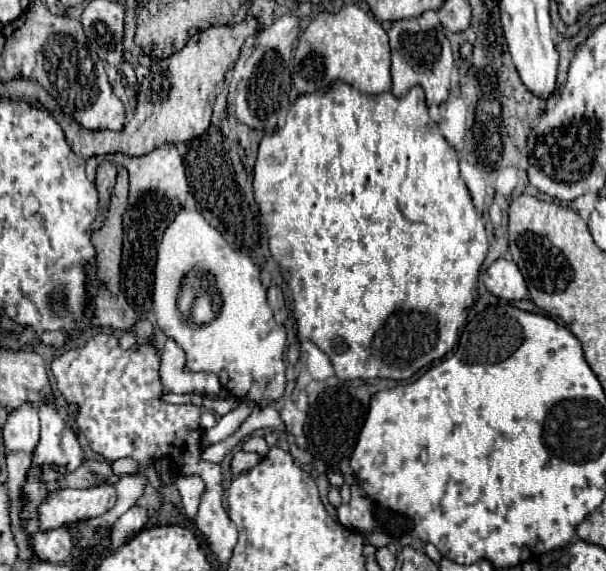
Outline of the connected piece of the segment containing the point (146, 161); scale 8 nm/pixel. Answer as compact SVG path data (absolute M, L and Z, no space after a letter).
M163 144L147 156L131 158L123 154L105 156L109 162L123 166L129 172L129 206L123 216L123 258L121 258L121 288L129 306L137 314L151 312L153 304L153 266L157 256L159 236L175 218L189 194L183 160L173 144Z

